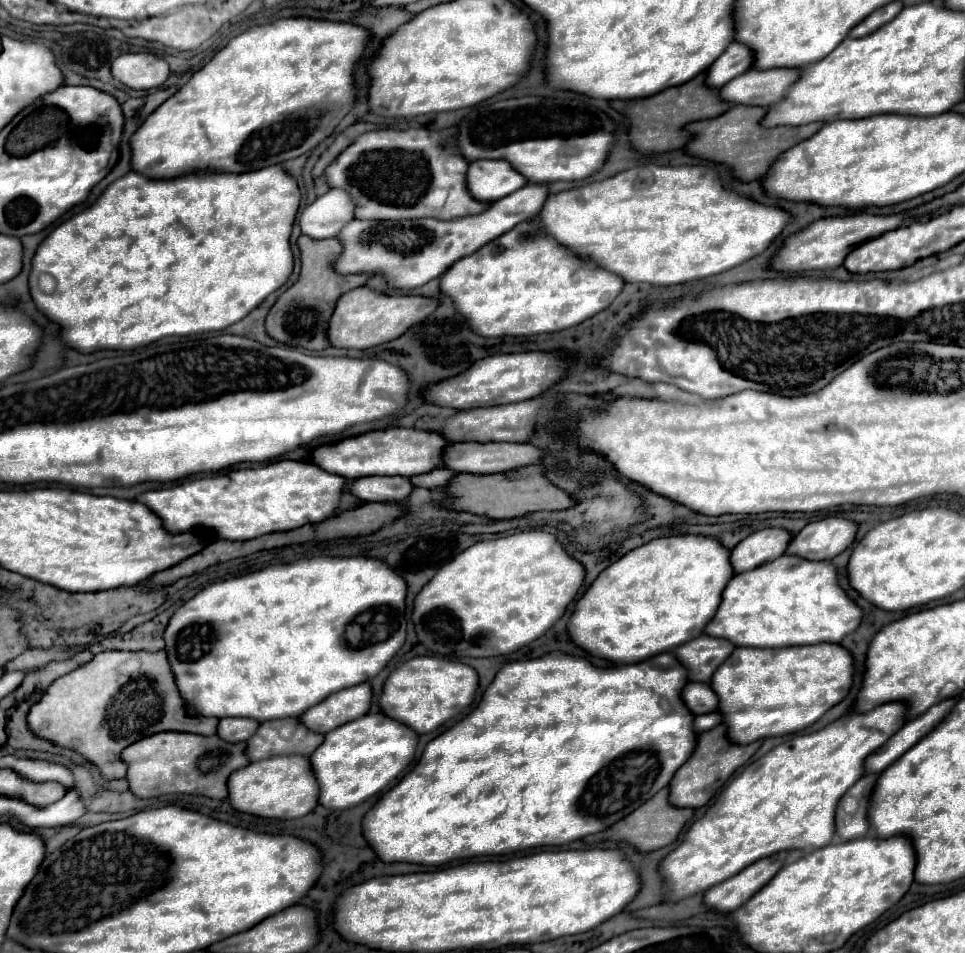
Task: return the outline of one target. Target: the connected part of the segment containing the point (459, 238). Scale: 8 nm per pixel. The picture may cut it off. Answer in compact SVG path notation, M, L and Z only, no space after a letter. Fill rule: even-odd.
M527 184L521 190L499 198L491 202L481 214L477 216L461 216L461 218L451 218L451 220L437 220L437 218L417 218L417 220L359 220L353 218L349 220L343 230L337 234L337 240L341 242L343 250L341 254L333 260L333 270L337 274L377 274L387 280L391 288L397 290L413 290L423 284L427 284L433 278L439 278L451 264L457 260L477 252L481 246L489 244L491 240L499 238L501 234L509 232L515 228L519 222L531 220L539 210L541 204L545 202L545 196L549 196L547 186L541 184Z

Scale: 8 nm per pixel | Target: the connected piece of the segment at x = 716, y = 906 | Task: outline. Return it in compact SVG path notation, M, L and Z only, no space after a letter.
M779 852L775 856L763 858L751 866L747 866L743 872L739 872L733 878L725 880L723 884L717 884L711 890L707 890L703 896L703 904L717 912L737 910L779 872L779 868L785 862L785 856L787 856L787 852Z

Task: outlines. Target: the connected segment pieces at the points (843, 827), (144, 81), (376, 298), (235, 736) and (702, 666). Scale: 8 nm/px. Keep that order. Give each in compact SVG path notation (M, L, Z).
M875 774L863 776L847 790L847 794L838 803L835 812L835 834L841 840L855 840L869 834L867 806L875 780Z
M123 54L113 60L111 74L133 90L149 90L167 80L169 66L153 54Z
M355 288L345 292L335 306L335 312L329 320L327 338L329 344L335 348L373 348L385 342L395 340L403 332L407 332L413 324L419 324L437 308L435 298L423 298L423 296L385 296L377 294L371 288Z
M223 718L219 720L217 726L217 736L225 742L237 744L237 742L245 742L249 740L255 730L259 728L259 724L255 720L245 720L245 718Z
M701 634L699 638L693 638L675 648L673 656L685 666L687 678L691 682L709 682L713 672L733 650L733 644Z

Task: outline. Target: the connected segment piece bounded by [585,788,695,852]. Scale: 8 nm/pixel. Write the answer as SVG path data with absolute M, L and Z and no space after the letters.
M663 788L661 792L657 792L657 796L653 796L653 798L647 800L645 804L641 804L635 812L631 812L631 814L625 818L627 824L625 824L625 820L619 820L615 826L611 826L611 832L605 830L605 832L601 832L601 834L597 834L597 836L589 836L589 838L585 838L585 842L593 844L593 842L613 840L613 842L627 842L627 844L635 846L639 852L659 850L659 848L663 848L663 846L671 844L671 842L679 836L683 824L693 816L693 812L695 812L695 810L691 810L691 808L685 808L685 810L673 808L673 806L667 802L667 788Z

